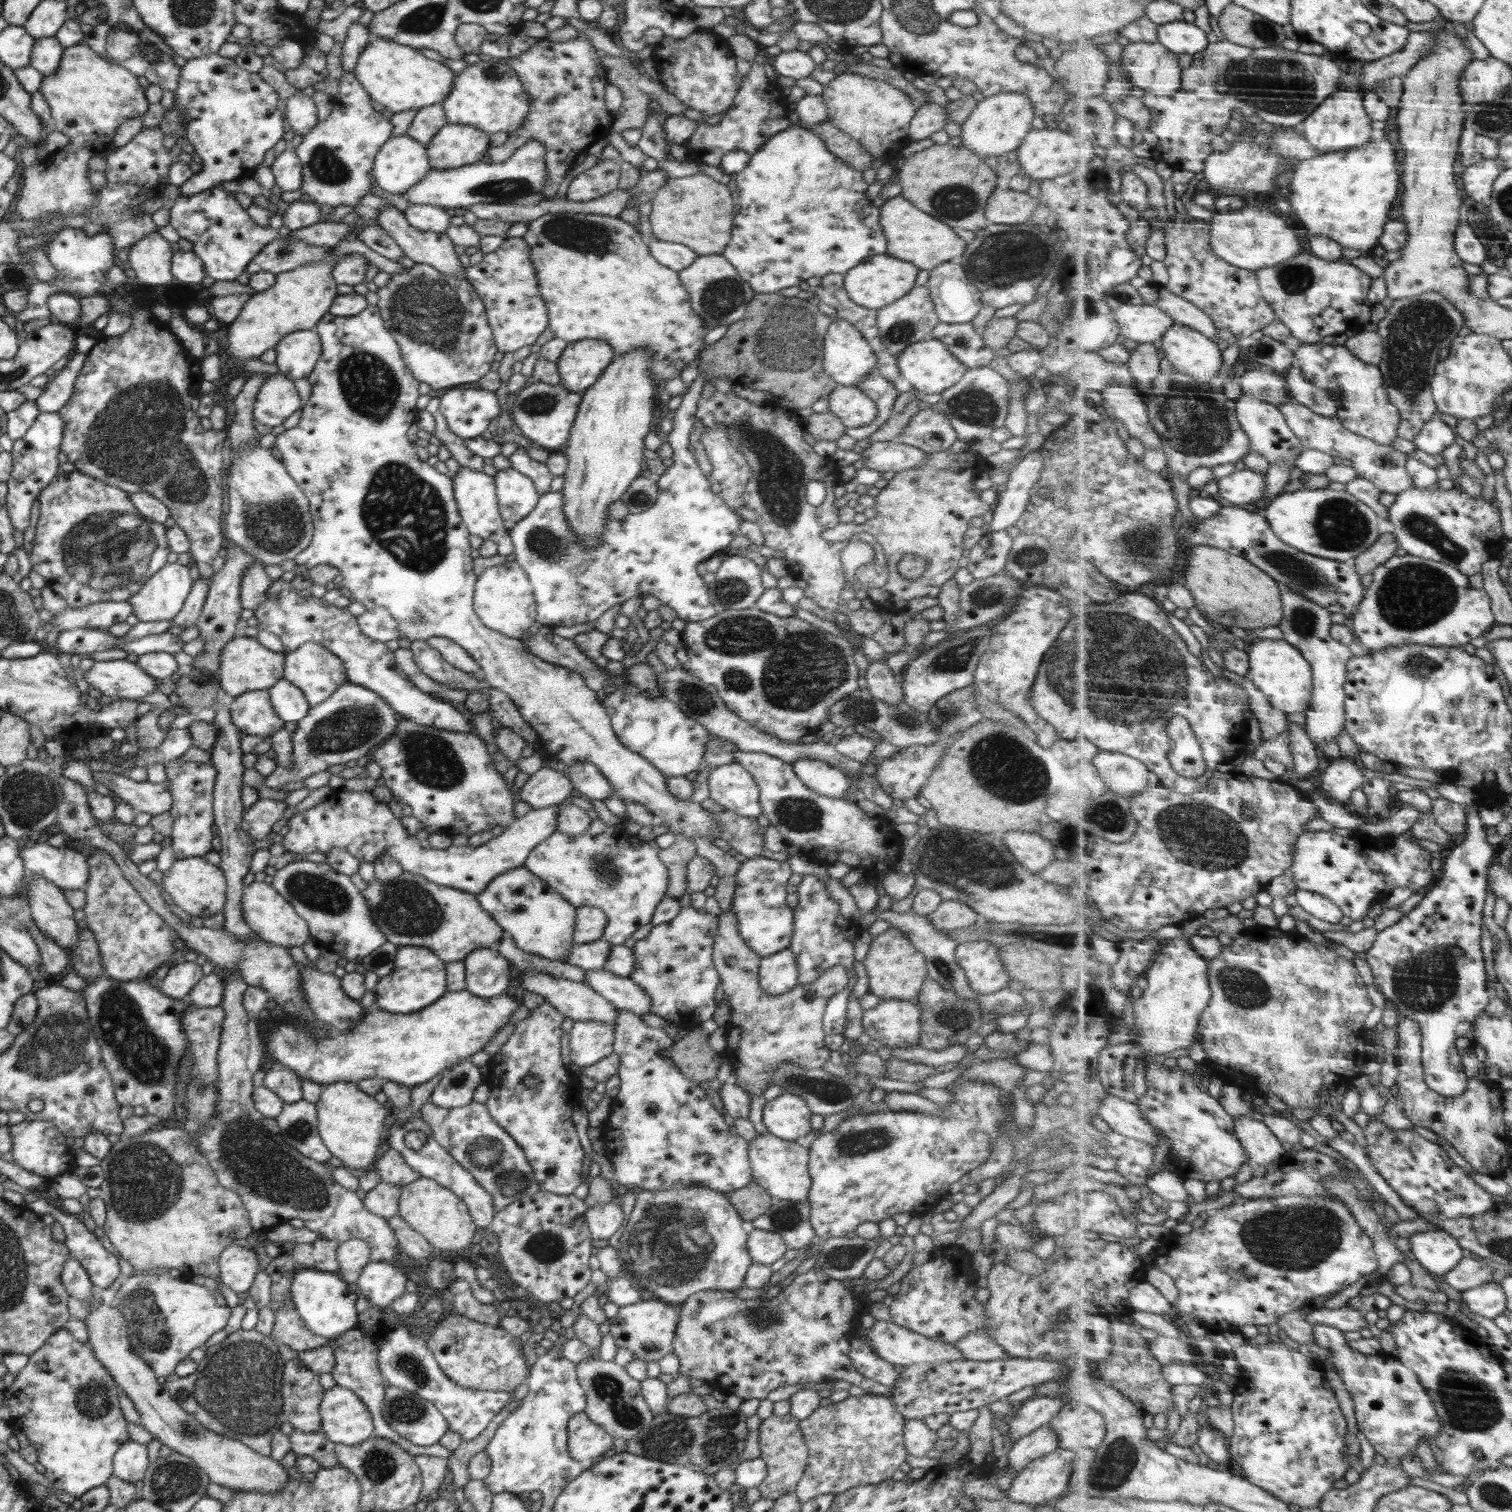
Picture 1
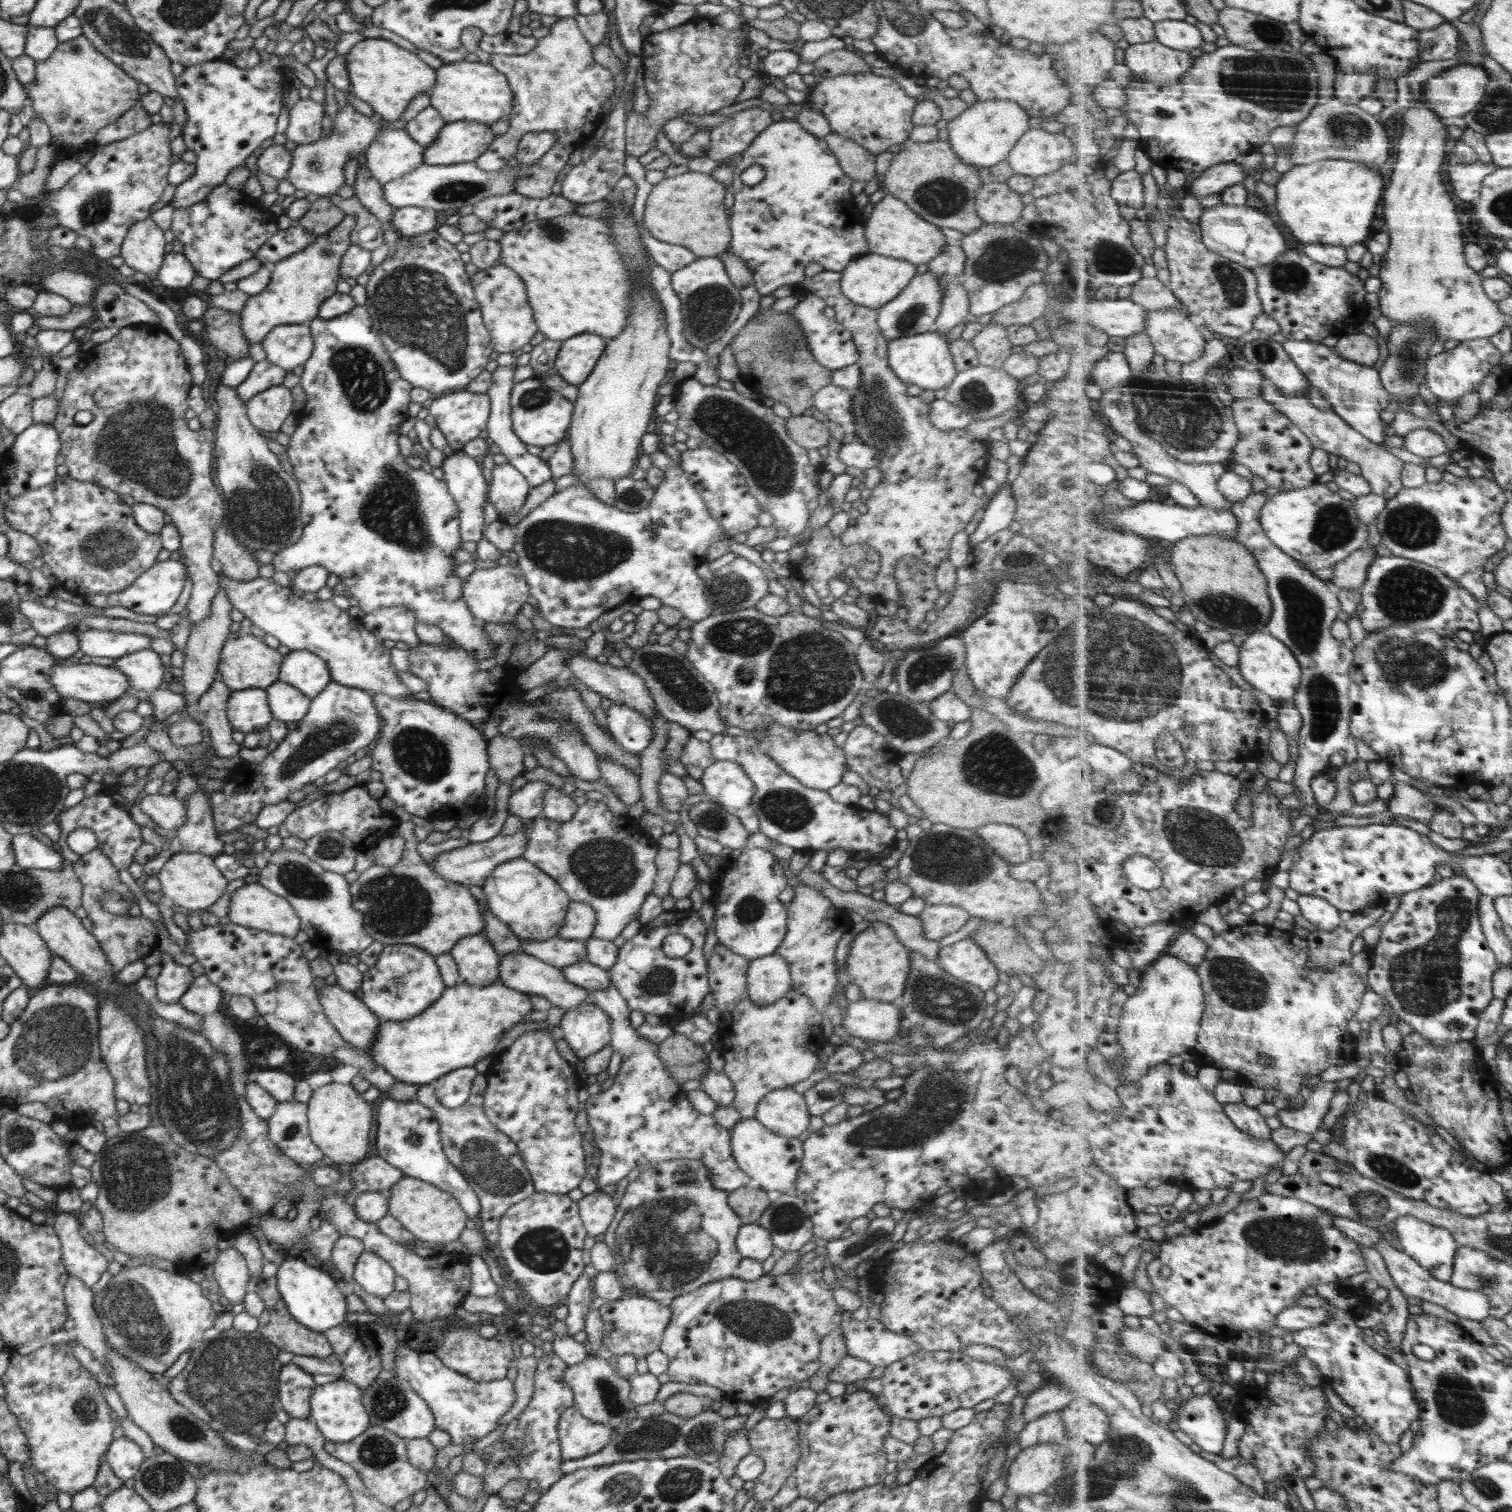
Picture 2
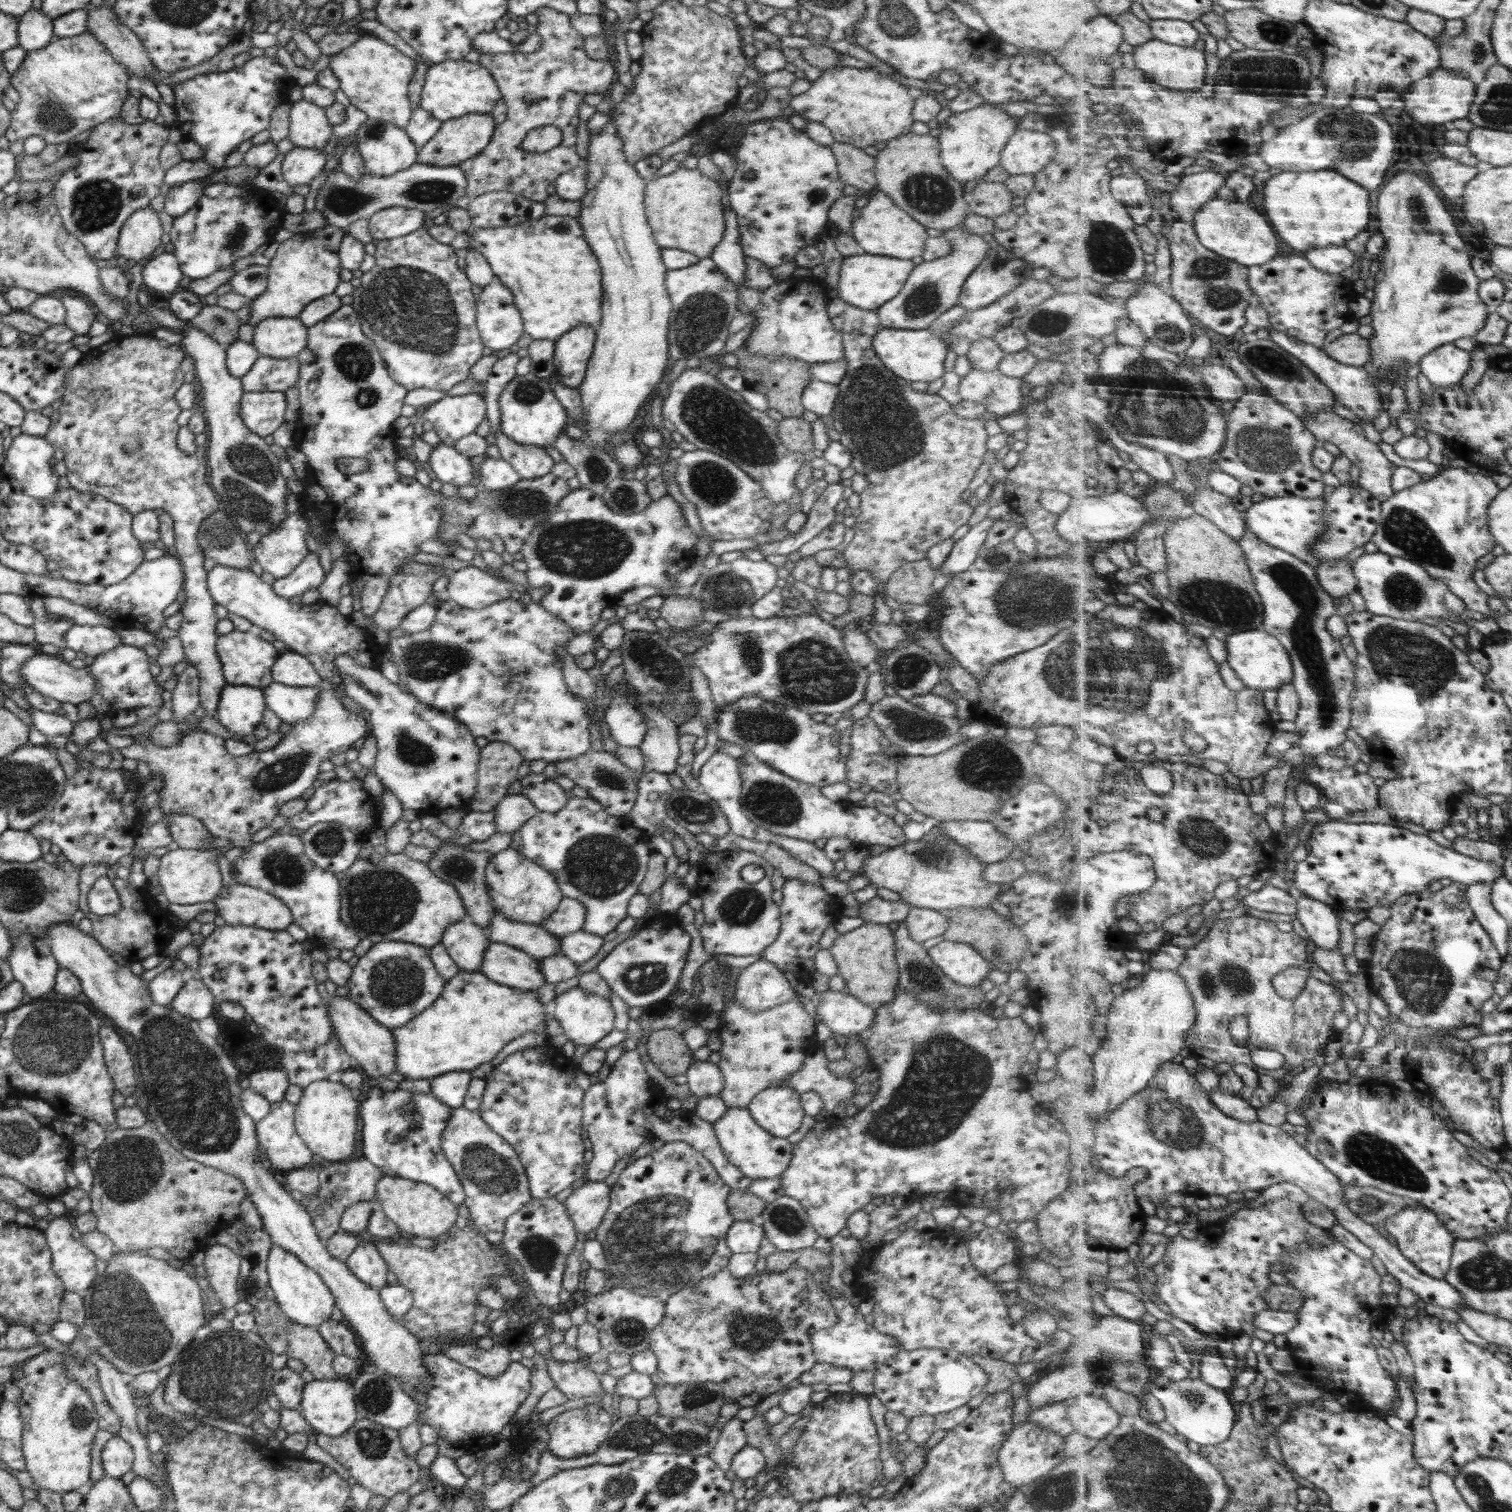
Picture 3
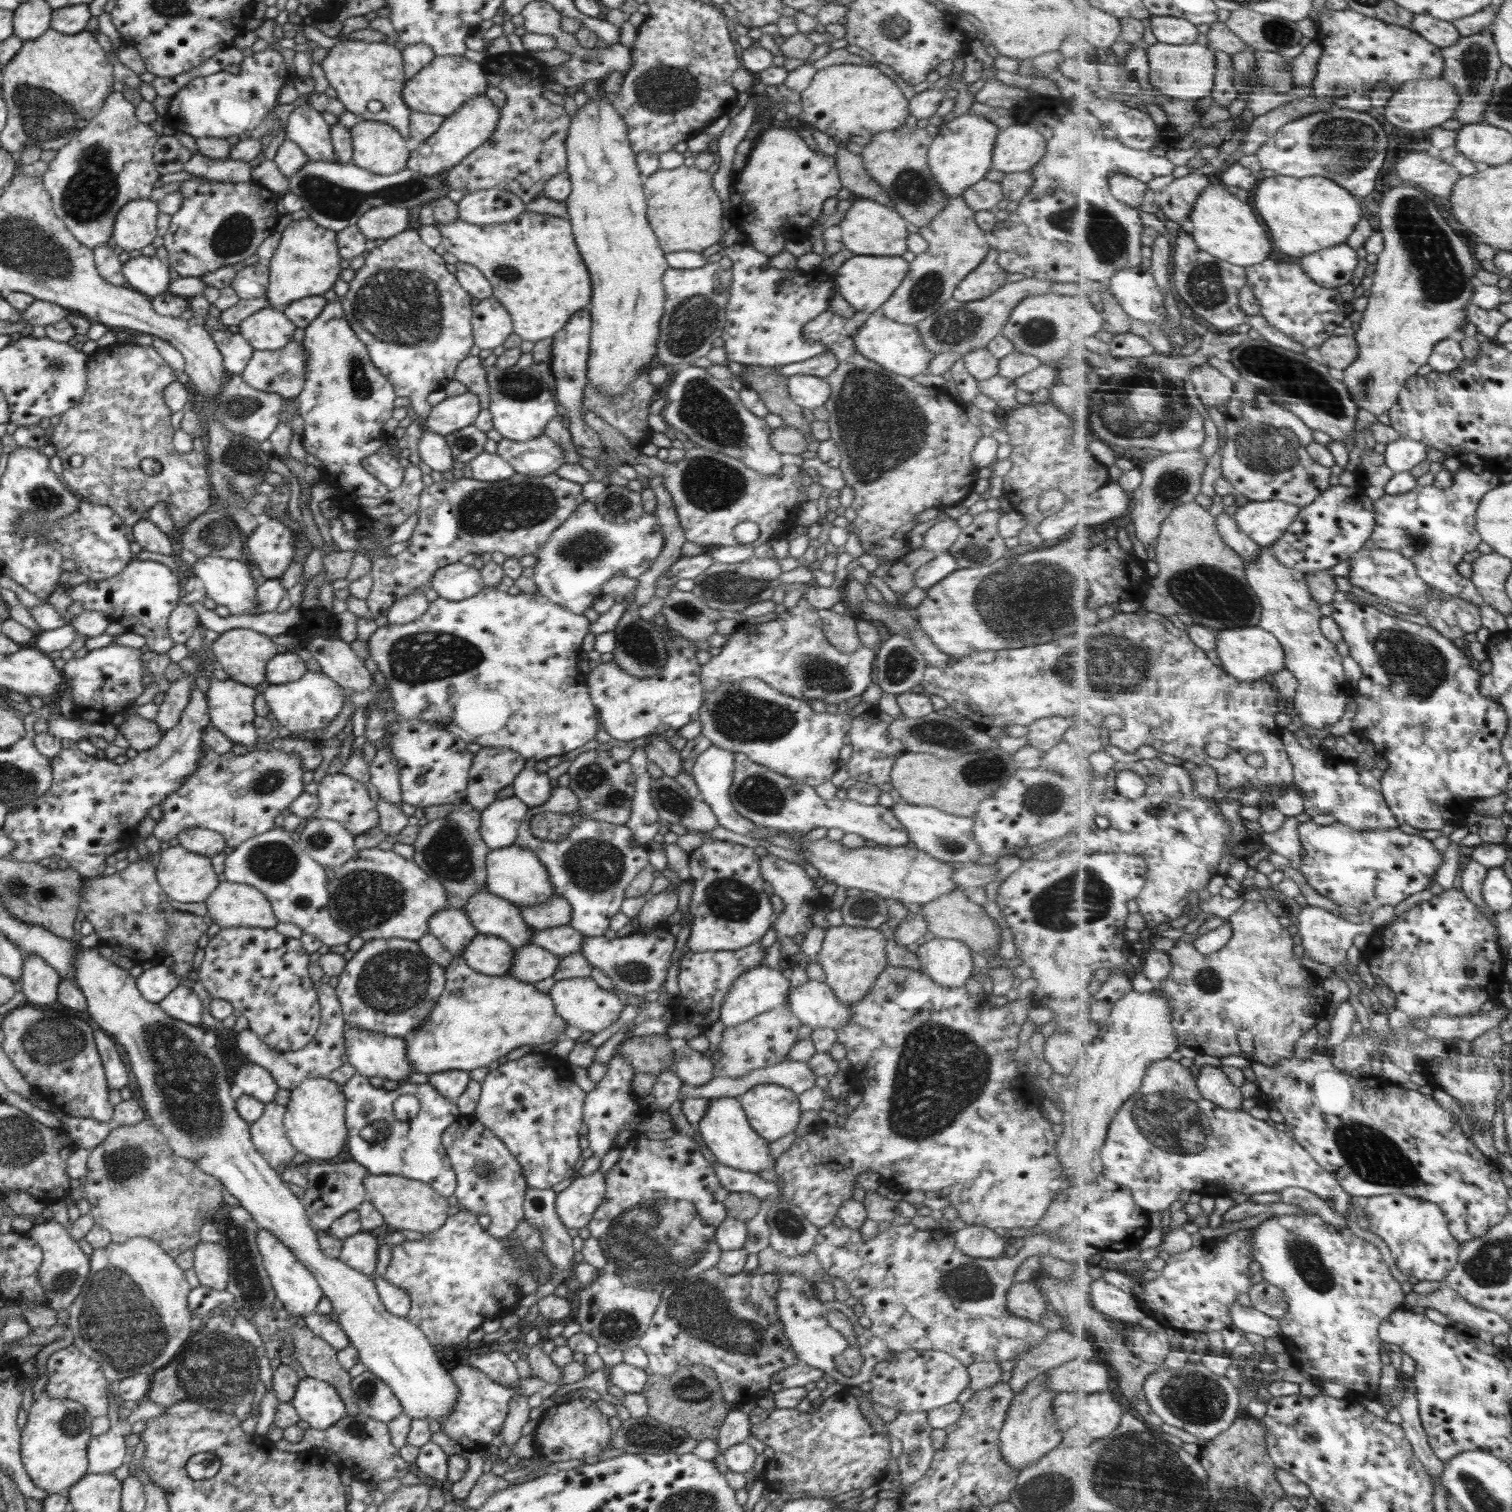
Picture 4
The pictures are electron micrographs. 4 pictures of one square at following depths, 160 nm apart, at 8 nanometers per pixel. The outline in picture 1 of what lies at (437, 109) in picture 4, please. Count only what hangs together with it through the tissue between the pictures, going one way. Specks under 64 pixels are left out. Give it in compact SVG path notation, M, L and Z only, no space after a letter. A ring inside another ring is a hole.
M480 61L467 64L456 74L453 87L440 103L450 123L472 126L489 136L498 132L510 134L520 128L530 110L530 95L511 66L501 61Z

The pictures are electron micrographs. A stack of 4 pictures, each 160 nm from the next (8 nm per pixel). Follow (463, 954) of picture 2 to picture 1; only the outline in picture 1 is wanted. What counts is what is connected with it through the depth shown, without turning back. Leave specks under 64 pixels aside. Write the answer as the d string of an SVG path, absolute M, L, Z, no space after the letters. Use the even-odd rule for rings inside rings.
M479 948L469 952L465 964L466 990L482 998L506 993L511 964L495 948Z

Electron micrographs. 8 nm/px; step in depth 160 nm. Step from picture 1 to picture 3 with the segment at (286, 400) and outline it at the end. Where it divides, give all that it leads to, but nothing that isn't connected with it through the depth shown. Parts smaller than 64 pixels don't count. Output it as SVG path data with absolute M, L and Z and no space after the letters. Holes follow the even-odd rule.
M284 391L243 393L239 413L246 428L265 437L285 422L287 402Z

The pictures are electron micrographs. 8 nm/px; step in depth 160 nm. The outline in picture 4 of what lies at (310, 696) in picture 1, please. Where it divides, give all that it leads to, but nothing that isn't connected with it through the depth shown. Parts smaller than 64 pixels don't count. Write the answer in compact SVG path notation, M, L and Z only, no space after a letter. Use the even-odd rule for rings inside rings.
M294 652L276 654L266 664L266 681L269 684L285 684L300 680L306 674L307 664Z

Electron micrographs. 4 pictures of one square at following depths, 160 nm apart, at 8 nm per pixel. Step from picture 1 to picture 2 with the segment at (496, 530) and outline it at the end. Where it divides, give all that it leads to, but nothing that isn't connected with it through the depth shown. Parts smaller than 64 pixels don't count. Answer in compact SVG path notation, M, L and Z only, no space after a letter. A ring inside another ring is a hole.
M454 452L445 457L441 466L448 492L453 496L460 511L460 538L462 542L478 542L484 537L484 513L482 513L486 498L489 498L488 484L482 476L482 466L464 452Z

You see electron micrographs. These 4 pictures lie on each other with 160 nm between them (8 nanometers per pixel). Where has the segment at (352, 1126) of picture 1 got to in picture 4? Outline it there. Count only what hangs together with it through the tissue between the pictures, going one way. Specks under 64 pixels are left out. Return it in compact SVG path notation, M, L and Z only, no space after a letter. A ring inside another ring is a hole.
M326 1078L302 1081L302 1084L290 1091L290 1102L284 1114L284 1129L296 1153L305 1154L312 1161L326 1161L337 1156L348 1140L346 1099L341 1086Z

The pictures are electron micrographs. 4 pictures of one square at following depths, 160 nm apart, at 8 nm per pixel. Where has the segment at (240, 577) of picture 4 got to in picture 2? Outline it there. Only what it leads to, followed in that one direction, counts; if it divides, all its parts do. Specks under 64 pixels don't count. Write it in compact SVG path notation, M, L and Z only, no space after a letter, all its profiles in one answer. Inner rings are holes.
M221 572L218 575L219 585L226 591L232 607L251 620L252 625L276 637L283 651L306 650L326 661L333 682L361 688L370 694L386 693L396 700L422 697L400 682L397 669L389 658L389 650L382 641L368 632L360 619L350 617L346 611L334 606L332 601L304 600L294 595L290 586L278 585L272 578L256 577L254 580L237 581Z

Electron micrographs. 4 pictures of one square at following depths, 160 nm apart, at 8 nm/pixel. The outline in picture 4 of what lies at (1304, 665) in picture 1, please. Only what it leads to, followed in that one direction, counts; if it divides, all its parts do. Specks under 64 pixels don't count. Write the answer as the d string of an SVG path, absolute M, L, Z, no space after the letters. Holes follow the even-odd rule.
M1260 626L1220 633L1217 652L1225 670L1242 682L1258 682L1269 674L1275 675L1287 669L1287 655L1282 642L1272 632Z

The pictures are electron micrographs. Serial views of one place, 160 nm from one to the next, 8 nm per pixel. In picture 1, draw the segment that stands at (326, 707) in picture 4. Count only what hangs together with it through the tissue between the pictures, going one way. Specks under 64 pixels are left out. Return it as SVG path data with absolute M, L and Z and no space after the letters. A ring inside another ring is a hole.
M278 680L267 691L273 709L284 722L298 722L308 714L311 706L304 693L288 680Z

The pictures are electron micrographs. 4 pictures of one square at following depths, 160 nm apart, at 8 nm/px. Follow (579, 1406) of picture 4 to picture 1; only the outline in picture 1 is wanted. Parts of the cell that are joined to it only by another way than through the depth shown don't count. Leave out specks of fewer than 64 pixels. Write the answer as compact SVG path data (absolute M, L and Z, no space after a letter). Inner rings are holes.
M584 1411L568 1419L567 1435L568 1452L574 1460L589 1463L596 1457L606 1457L612 1453L613 1436L590 1420Z

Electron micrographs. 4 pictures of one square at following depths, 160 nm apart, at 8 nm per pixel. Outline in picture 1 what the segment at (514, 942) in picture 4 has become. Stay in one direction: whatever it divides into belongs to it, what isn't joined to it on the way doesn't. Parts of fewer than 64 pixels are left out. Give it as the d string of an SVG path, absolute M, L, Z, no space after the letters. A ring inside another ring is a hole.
M602 939L586 944L574 943L570 947L569 955L565 962L585 971L604 969L604 964L607 963L611 946L612 944Z

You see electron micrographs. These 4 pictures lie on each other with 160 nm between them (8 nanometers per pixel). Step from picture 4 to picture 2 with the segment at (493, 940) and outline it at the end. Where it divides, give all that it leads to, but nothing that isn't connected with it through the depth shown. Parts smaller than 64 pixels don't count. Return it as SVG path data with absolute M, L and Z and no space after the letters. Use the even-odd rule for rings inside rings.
M522 951L499 956L499 978L508 988L526 993L529 996L533 994L543 996L552 1005L563 1008L565 1011L574 1008L576 1005L590 1003L587 989L568 982L561 969L546 964L546 962Z

